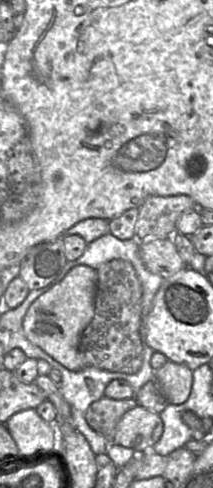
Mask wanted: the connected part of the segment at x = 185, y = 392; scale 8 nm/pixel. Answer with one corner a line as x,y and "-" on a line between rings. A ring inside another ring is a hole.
168,360
154,371
154,379
170,404
184,403
191,392
193,371
185,364

